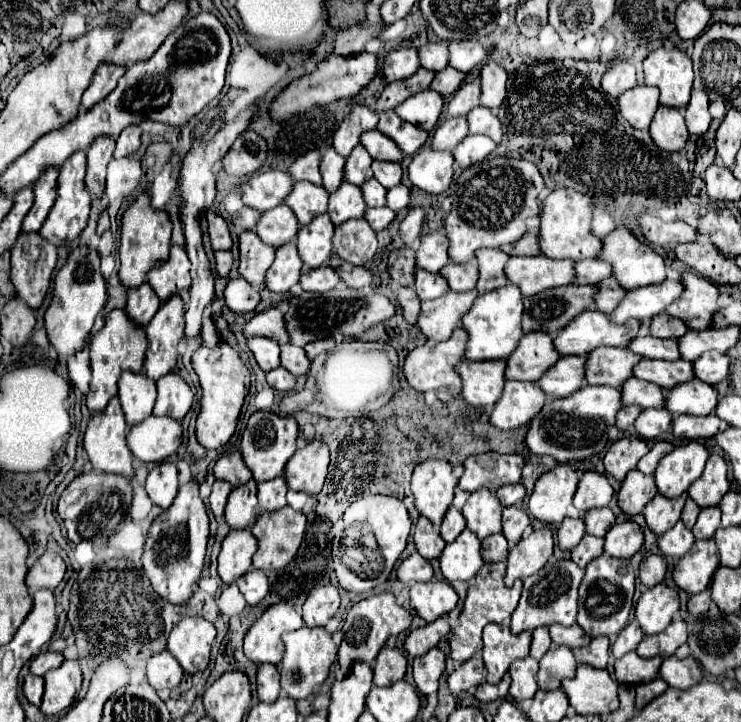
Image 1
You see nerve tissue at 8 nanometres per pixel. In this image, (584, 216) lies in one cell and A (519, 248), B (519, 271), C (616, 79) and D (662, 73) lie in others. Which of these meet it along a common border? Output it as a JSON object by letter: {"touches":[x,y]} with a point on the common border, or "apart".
{"A":{"touches":[538,237]},"B":{"touches":[557,259]},"C":"apart","D":"apart"}

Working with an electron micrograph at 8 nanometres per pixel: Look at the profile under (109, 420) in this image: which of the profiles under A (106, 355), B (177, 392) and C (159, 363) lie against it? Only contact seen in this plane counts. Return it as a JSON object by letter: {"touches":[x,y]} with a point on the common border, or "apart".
{"A":{"touches":[106,406]},"B":"apart","C":"apart"}

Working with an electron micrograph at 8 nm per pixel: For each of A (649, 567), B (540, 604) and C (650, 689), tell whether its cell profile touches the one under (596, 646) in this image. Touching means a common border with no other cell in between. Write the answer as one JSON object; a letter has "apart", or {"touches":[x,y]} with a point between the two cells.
{"A":"apart","B":"apart","C":"apart"}

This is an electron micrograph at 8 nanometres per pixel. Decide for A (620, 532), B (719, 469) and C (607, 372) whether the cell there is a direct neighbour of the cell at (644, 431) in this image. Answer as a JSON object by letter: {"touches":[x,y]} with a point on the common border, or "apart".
{"A":"apart","B":"apart","C":"apart"}

